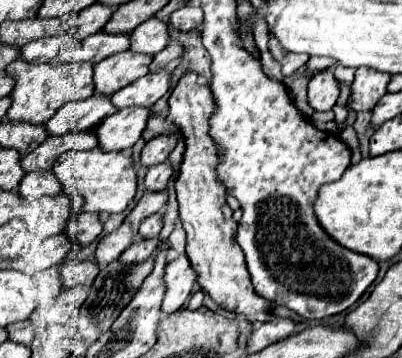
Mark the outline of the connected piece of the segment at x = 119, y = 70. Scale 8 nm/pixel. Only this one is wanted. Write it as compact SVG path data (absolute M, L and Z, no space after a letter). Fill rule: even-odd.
M130 50L104 58L100 64L94 66L96 94L112 96L120 88L132 84L132 80L146 76L150 62L152 62L152 56L132 54Z

